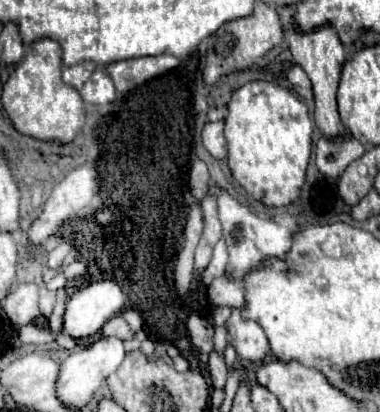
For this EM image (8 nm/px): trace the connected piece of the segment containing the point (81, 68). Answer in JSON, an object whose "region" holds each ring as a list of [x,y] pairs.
{"region":[[[80,62],[76,66],[66,66],[62,70],[62,78],[66,84],[70,84],[72,88],[80,90],[84,86],[84,82],[92,76],[92,72],[96,70],[96,64],[94,62]]]}

